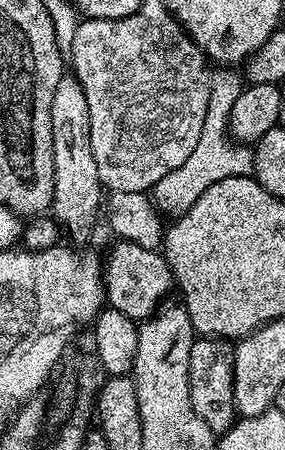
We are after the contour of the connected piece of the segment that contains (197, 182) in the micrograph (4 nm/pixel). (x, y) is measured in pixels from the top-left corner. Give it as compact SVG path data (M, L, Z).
M217 67L209 74L209 103L207 119L203 121L203 135L199 135L199 143L195 143L195 151L187 155L183 167L175 167L171 175L163 175L159 183L151 190L151 200L158 213L169 219L181 217L211 187L223 179L232 177L248 177L253 172L253 150L248 144L234 143L229 135L229 116L235 99L239 99L243 88L243 77L240 72L229 67Z

